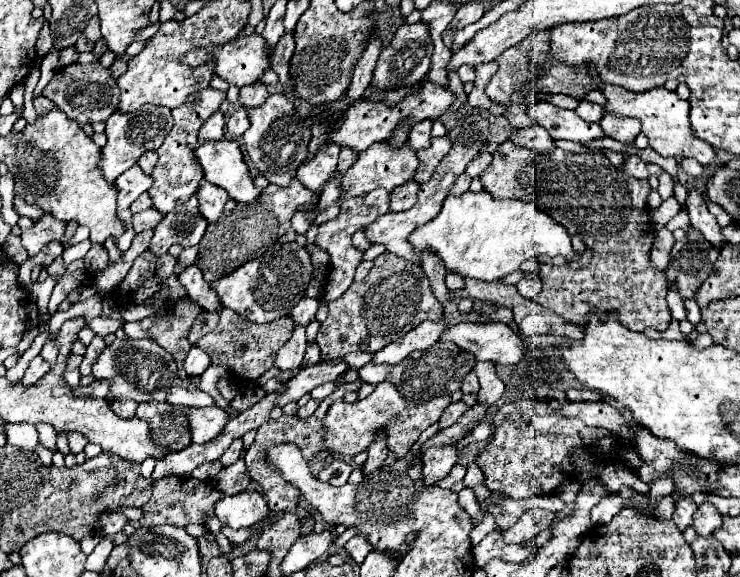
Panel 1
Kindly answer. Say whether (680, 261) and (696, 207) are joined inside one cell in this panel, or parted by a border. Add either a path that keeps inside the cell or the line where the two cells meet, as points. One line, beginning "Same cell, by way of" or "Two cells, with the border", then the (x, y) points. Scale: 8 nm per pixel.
Two cells, with the border (691, 225), (701, 232), (707, 242), (720, 249)

